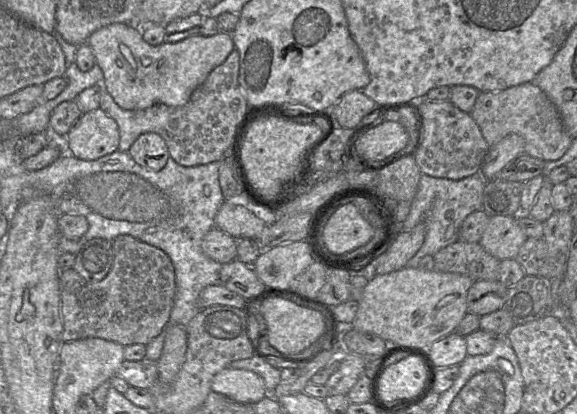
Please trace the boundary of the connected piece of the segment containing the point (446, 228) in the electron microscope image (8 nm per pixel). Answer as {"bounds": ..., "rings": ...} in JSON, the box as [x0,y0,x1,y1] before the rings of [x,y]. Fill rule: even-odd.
{"bounds":[401,173,486,267],"rings":[[[481,173],[461,180],[435,178],[424,174],[421,176],[417,193],[411,202],[409,215],[401,225],[401,230],[409,231],[418,223],[424,223],[425,240],[405,267],[418,267],[419,261],[425,255],[434,255],[459,240],[459,231],[465,218],[482,209],[482,196],[486,183]]]}

